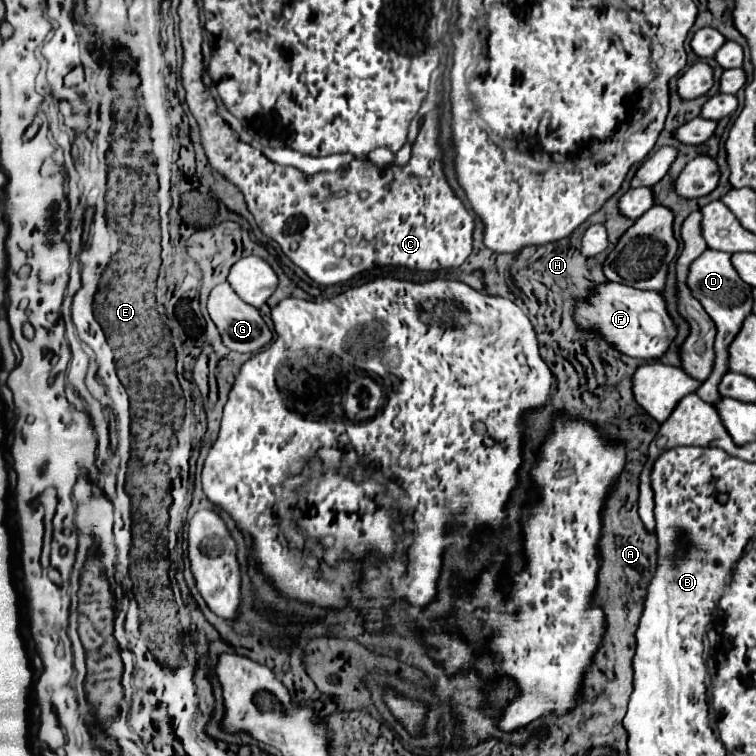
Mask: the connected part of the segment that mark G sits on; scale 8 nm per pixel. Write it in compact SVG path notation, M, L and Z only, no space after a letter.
M223 282L211 290L209 300L207 300L207 310L209 310L209 316L221 334L223 344L233 352L257 352L265 344L269 344L273 338L267 324L263 322L259 310L245 304L243 300L237 300L237 294L231 290L231 286L227 282Z

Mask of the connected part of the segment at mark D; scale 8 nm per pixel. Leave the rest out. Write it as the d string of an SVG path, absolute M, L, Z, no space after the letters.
M705 250L689 268L689 276L687 276L687 284L689 290L693 292L693 298L697 298L701 302L701 306L705 308L705 312L709 314L709 318L713 320L717 334L715 334L715 364L713 364L713 372L709 374L709 378L705 382L701 382L701 388L697 388L697 396L709 404L715 404L719 400L719 392L717 386L723 378L725 368L727 368L727 358L729 358L729 344L733 342L733 338L737 336L737 332L741 330L741 324L745 320L745 316L751 314L751 290L749 284L745 284L737 272L731 266L731 254L727 252L717 252L717 250Z

